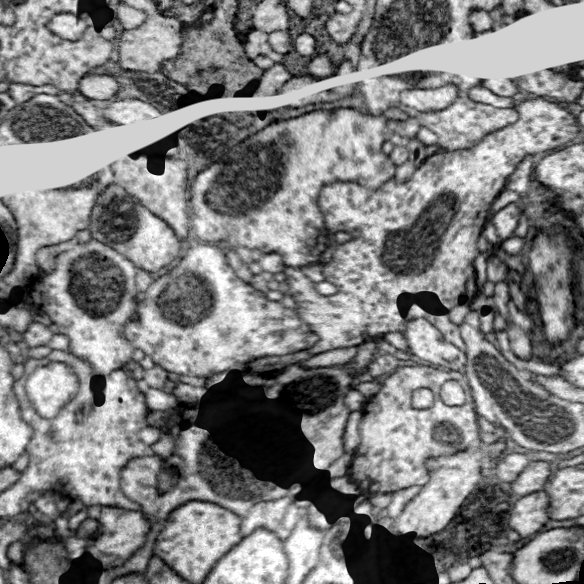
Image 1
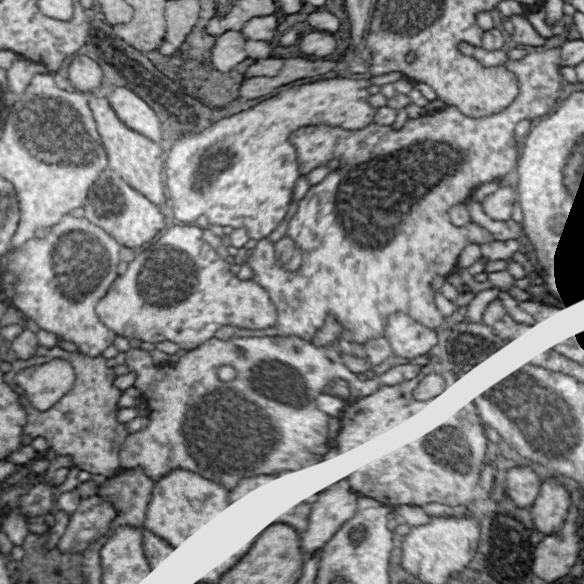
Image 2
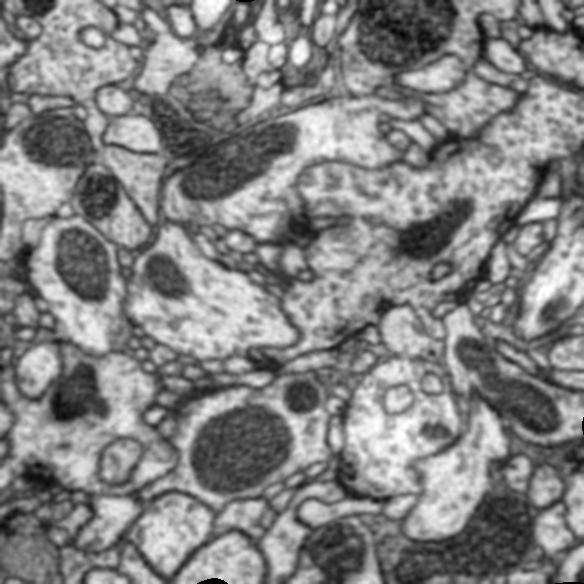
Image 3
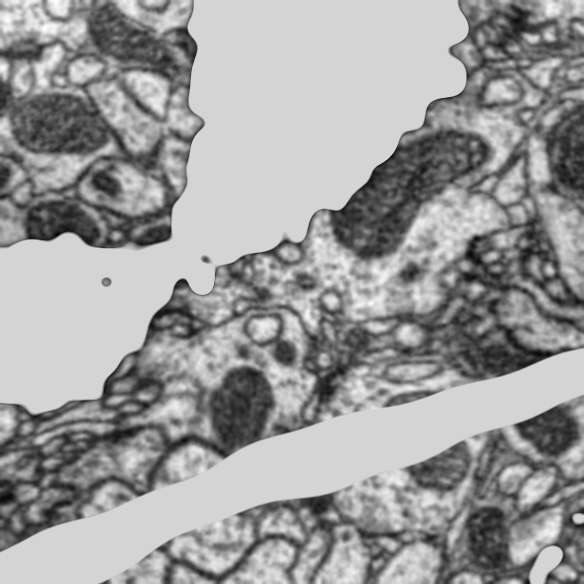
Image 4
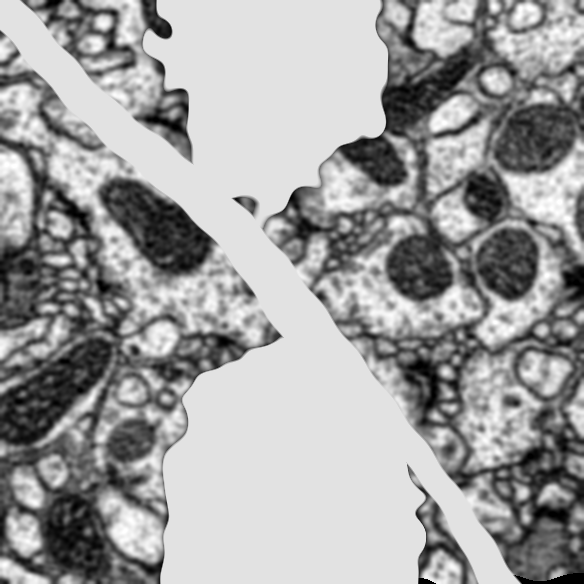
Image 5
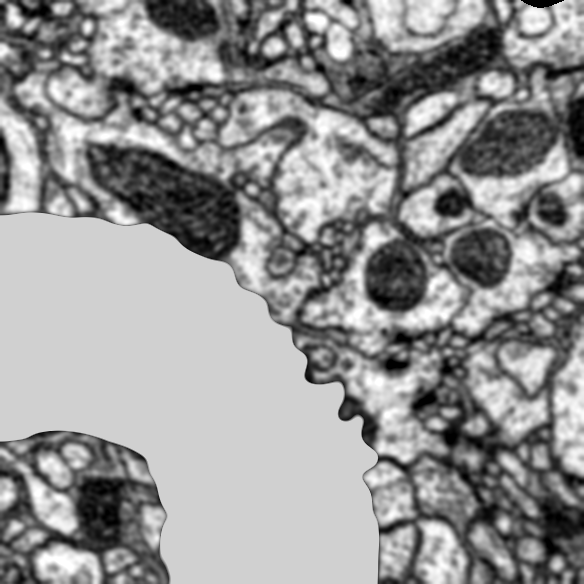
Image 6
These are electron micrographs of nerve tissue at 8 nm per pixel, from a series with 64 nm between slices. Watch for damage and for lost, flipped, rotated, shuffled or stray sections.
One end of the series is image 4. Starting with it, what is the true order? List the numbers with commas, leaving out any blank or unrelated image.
4, 6, 2, 5, 1, 3

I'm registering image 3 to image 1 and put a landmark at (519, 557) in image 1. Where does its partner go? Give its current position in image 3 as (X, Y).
(546, 574)

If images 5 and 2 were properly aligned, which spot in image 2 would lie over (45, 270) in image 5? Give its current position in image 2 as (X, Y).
(513, 256)

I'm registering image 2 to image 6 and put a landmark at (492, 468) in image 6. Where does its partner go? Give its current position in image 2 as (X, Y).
(80, 463)

